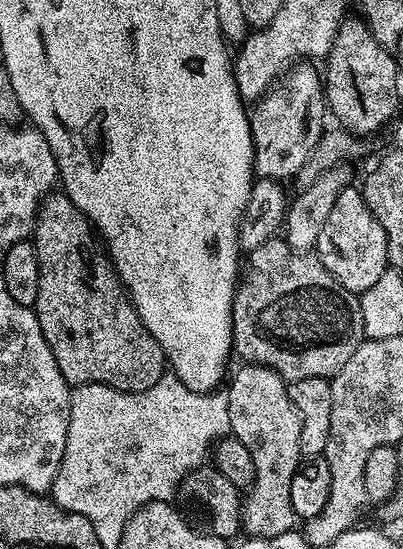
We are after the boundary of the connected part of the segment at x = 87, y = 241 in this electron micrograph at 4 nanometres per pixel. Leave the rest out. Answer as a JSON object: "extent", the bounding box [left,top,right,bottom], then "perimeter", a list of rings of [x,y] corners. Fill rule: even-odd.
{"extent":[31,195,167,393],"perimeter":[[[58,195],[51,201],[48,202],[49,210],[47,205],[31,234],[39,259],[39,295],[35,312],[39,327],[51,347],[51,355],[55,355],[55,363],[59,363],[63,379],[70,387],[110,385],[124,393],[138,393],[155,387],[155,383],[159,383],[159,379],[167,373],[165,352],[139,319],[137,309],[130,301],[106,250],[96,236],[89,237],[91,226],[83,211],[79,211],[79,207],[72,205],[64,195]]]}

